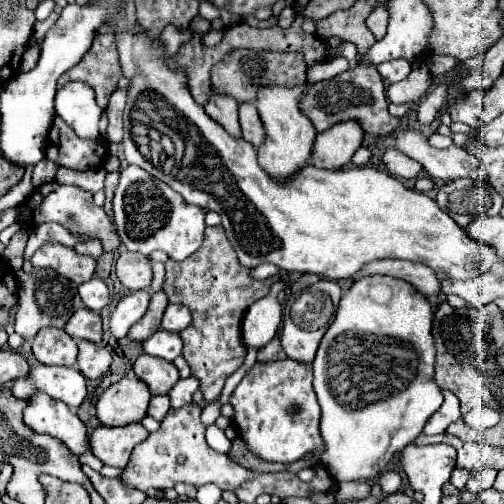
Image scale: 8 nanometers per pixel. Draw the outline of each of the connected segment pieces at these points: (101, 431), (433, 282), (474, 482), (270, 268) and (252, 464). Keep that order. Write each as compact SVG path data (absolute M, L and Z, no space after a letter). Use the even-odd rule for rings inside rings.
M127 424L123 428L109 428L99 426L89 436L91 452L107 466L119 466L125 468L131 456L131 450L143 442L149 436L149 432L143 428L143 424Z
M379 260L379 262L371 262L367 264L357 278L365 276L365 274L387 274L393 278L401 278L409 284L413 284L423 296L433 296L439 294L439 280L435 276L435 272L421 262L409 262L409 260Z
M485 468L472 475L463 488L465 491L480 493L492 487L498 471L491 468Z
M261 264L261 266L251 270L251 278L255 278L255 280L265 280L265 278L275 276L275 274L279 274L279 268L275 264Z
M241 438L233 440L233 448L231 448L229 456L237 464L241 464L245 468L251 468L251 470L257 470L257 472L281 472L281 470L287 468L285 464L275 464L275 462L271 464L271 462L263 462L263 458L255 458L255 454L251 454L247 450L247 444Z

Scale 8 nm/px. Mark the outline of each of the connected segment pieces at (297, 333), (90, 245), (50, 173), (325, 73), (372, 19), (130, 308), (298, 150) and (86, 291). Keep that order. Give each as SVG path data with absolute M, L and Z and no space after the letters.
M290 304L283 310L283 328L281 328L281 346L287 358L303 364L311 364L317 352L317 346L327 328L319 328L315 332L297 328L290 317Z
M89 240L89 242L85 242L85 244L77 244L75 250L77 250L79 254L89 254L89 256L93 256L93 258L99 258L99 256L103 254L103 244L101 244L99 240Z
M43 158L35 168L33 168L33 182L35 186L41 186L41 184L47 184L55 178L55 172L57 172L59 166L55 166L55 162L51 162L49 158Z
M343 57L334 58L324 63L318 63L307 69L307 81L310 83L314 83L324 80L330 80L341 72L348 70L348 68L348 60Z
M379 6L379 8L375 8L375 10L369 14L367 26L369 26L369 30L373 32L373 36L375 36L377 40L383 38L385 30L387 30L387 20L389 20L389 14L387 14L387 8L385 8L385 6Z
M137 290L125 298L121 298L121 302L117 304L117 308L113 310L111 318L109 318L109 332L115 338L123 338L129 328L141 320L141 316L147 312L151 294L147 290Z
M309 84L283 88L283 86L259 86L257 90L257 110L263 122L265 140L259 146L259 164L277 180L291 178L299 168L303 168L311 156L313 140L315 140L315 126L311 120L301 112L299 104L303 94L307 92Z
M91 278L83 282L79 286L79 296L83 304L93 312L101 312L101 308L109 304L109 290L101 278Z

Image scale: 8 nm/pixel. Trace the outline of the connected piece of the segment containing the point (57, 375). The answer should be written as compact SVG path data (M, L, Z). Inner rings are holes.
M39 364L31 370L29 380L15 380L11 386L11 394L19 400L27 400L33 390L43 390L55 400L65 402L69 408L77 408L85 396L85 378L77 368L69 366L45 366Z

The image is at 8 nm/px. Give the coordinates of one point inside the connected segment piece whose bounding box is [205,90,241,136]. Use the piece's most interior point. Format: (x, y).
(222, 109)

